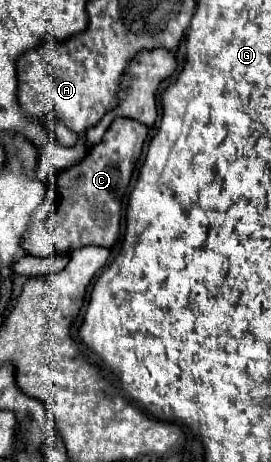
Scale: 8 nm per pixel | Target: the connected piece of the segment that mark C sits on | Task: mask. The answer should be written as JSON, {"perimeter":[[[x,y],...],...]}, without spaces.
{"perimeter":[[[117,118],[103,140],[73,168],[59,174],[53,192],[55,200],[49,202],[41,216],[33,216],[29,230],[23,238],[23,248],[31,256],[67,254],[81,246],[113,246],[121,230],[121,204],[129,188],[135,164],[141,156],[147,138],[147,126],[131,118]]]}

